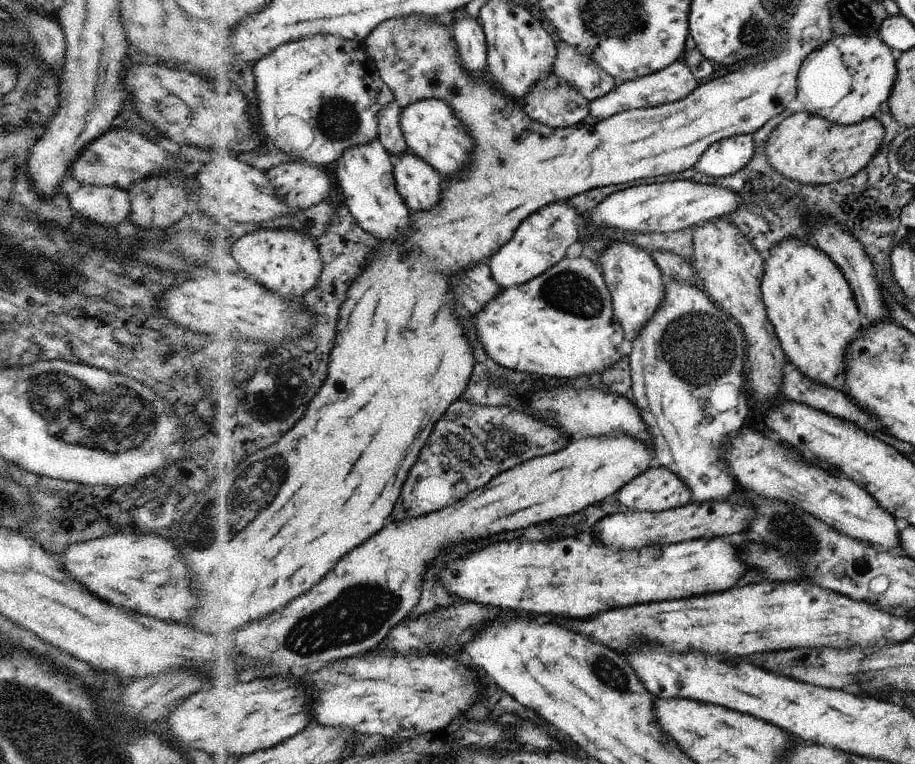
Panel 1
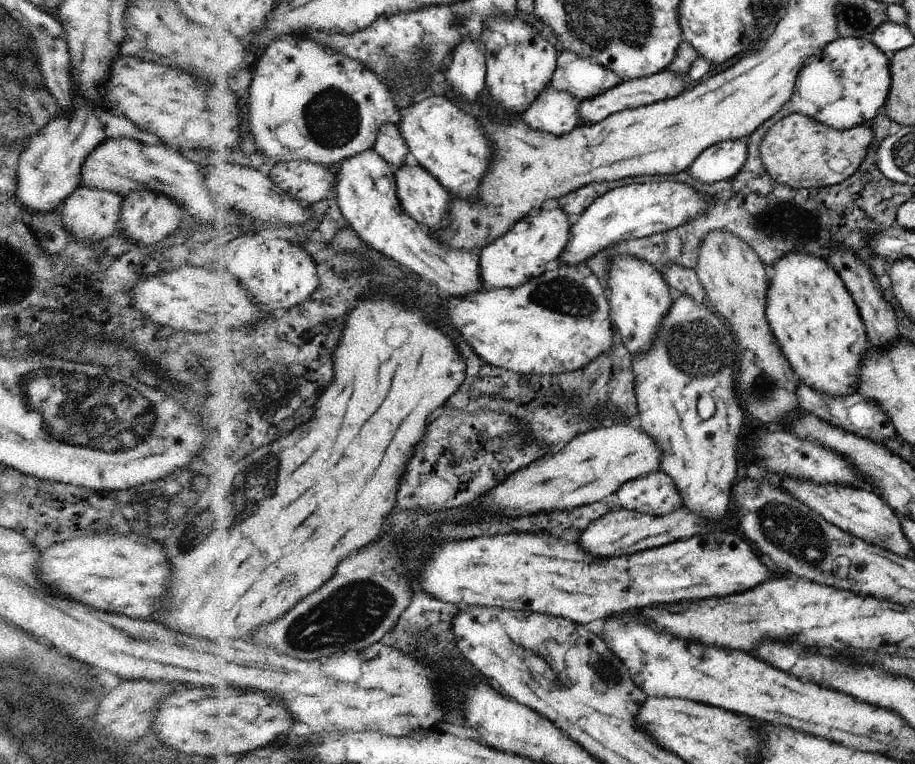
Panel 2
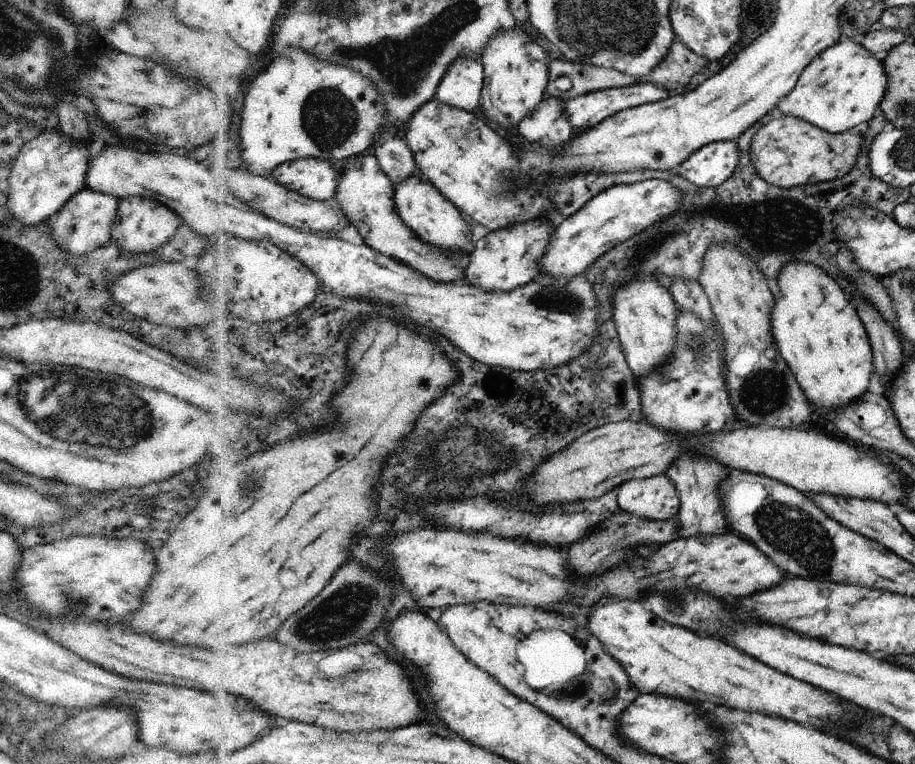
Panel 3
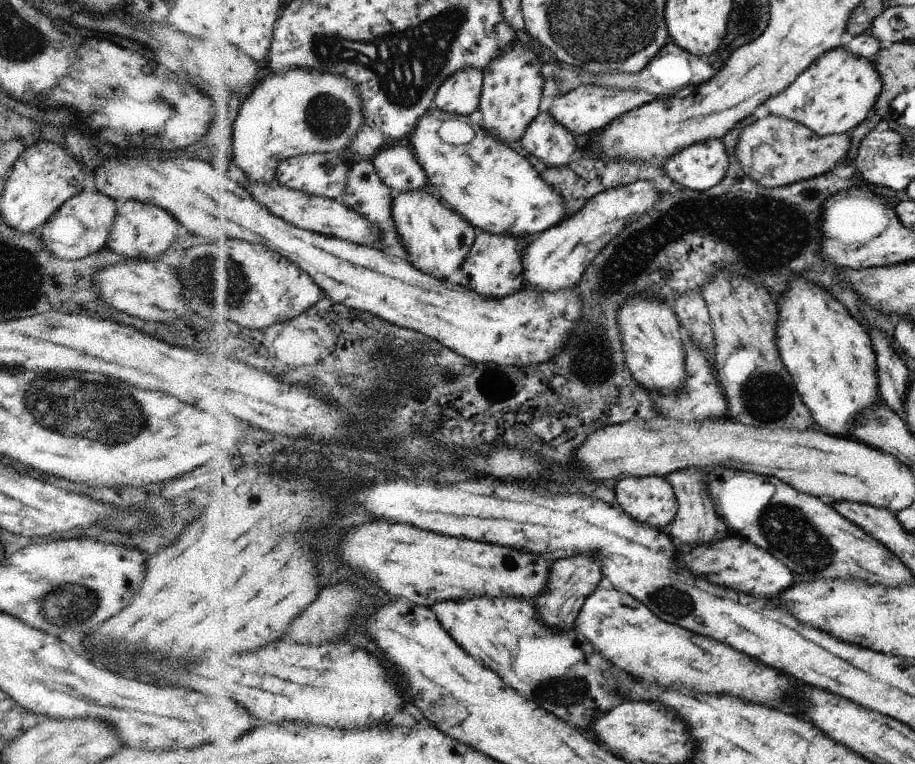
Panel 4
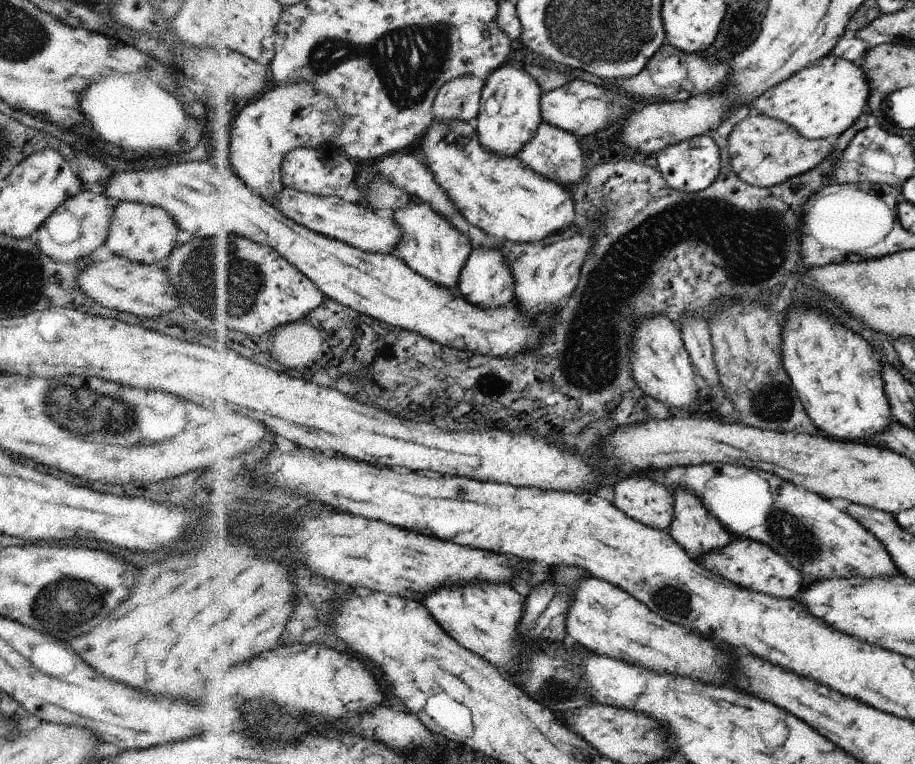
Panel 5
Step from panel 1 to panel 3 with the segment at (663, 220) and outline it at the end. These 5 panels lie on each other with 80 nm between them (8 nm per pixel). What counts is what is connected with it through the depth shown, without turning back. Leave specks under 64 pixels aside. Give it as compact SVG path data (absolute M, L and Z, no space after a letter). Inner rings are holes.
M662 179L616 185L592 194L578 213L558 220L551 246L541 259L540 273L553 277L566 275L568 278L584 274L607 250L636 237L663 219L672 217L681 208L683 196L683 192L671 182Z

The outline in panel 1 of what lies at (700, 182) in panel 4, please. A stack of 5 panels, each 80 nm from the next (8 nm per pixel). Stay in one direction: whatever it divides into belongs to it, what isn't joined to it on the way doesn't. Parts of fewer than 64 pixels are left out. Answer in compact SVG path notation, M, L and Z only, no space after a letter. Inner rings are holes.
M752 134L731 136L710 146L695 167L708 176L722 178L742 170L755 153Z

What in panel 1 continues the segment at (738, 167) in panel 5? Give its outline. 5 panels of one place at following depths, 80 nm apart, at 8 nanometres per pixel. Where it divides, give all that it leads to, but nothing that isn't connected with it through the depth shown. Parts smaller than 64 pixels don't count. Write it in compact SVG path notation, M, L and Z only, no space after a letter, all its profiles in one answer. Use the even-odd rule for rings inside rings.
M808 111L788 115L772 131L765 151L777 173L804 185L828 184L860 172L885 140L885 126L875 117L851 125L833 123Z

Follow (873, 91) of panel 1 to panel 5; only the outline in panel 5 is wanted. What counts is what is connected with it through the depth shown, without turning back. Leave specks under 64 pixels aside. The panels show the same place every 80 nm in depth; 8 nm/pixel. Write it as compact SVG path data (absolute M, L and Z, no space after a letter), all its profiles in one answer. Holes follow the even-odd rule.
M828 54L764 93L752 106L762 115L787 122L809 139L833 139L848 130L867 110L871 94L871 82L862 66Z

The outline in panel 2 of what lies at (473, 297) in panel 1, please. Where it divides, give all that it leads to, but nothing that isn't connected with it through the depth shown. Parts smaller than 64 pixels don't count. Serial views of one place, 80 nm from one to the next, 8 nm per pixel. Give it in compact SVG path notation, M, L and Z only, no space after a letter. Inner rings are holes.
M376 148L358 153L336 168L338 173L337 197L352 228L381 253L396 258L400 264L412 268L426 282L436 282L442 288L444 298L468 296L484 288L480 278L478 254L464 250L448 250L424 230L404 208L400 200L396 168Z

